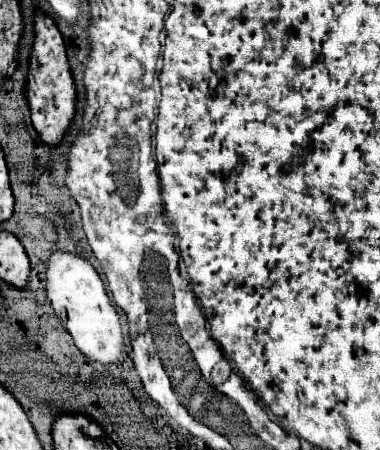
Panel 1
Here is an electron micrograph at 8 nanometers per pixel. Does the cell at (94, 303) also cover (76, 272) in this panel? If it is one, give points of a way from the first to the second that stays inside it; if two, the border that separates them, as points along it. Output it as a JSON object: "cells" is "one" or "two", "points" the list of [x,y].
{"cells":"one","points":[[74,292]]}

